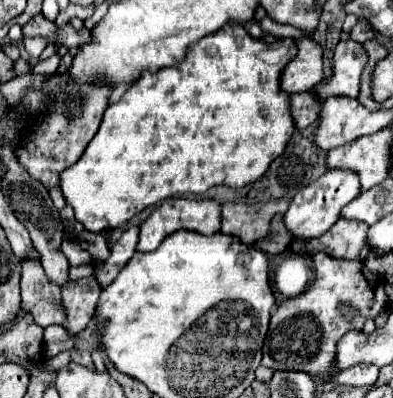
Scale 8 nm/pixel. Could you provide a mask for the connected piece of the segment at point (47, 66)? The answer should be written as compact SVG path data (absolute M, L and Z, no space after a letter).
M18 45L18 48L20 49L21 55L20 57L26 60L32 67L32 73L33 75L37 74L50 74L52 72L55 72L57 68L59 67L61 56L56 52L54 55L52 55L48 60L45 61L37 61L34 58L30 57L27 52L22 49L21 45Z

